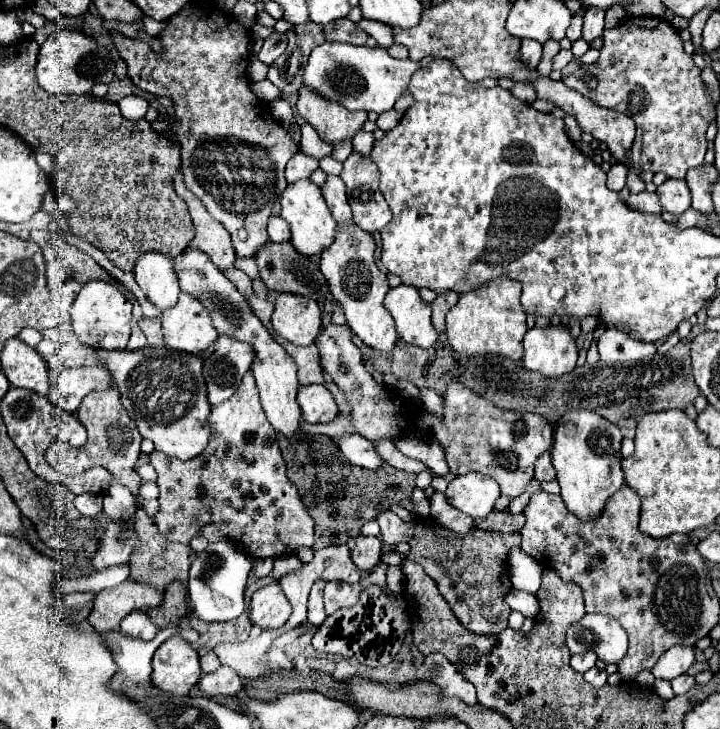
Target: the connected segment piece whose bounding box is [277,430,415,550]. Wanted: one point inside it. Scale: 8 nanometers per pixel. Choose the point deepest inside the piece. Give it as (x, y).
(340, 498)

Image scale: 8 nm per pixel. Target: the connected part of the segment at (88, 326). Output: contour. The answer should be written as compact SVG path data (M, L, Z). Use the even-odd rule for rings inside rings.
M91 280L83 286L77 300L73 302L71 320L75 336L85 346L103 348L103 350L115 350L115 348L123 350L127 346L131 330L131 302L115 284L103 280Z

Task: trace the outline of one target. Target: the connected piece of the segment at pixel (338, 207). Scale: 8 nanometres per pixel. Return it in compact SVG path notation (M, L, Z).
M327 176L323 188L323 198L333 214L333 218L337 222L351 222L351 208L347 204L347 194L345 194L345 186L343 180L339 176Z

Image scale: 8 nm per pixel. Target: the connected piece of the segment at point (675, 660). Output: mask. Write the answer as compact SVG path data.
M673 646L657 660L657 664L653 666L651 672L655 674L655 678L673 680L673 678L685 674L693 662L695 662L693 648L689 648L689 646Z

